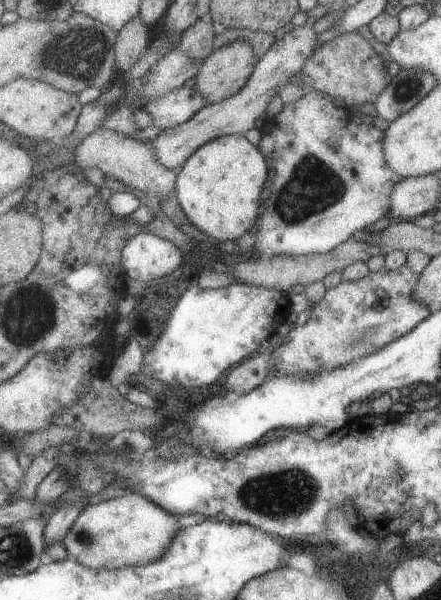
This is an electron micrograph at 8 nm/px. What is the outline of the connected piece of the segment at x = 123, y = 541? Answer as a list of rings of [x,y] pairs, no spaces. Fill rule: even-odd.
[[[131,492],[113,500],[89,505],[81,513],[63,544],[70,557],[94,569],[122,569],[151,564],[164,558],[176,534],[182,529],[179,518],[147,495]]]

